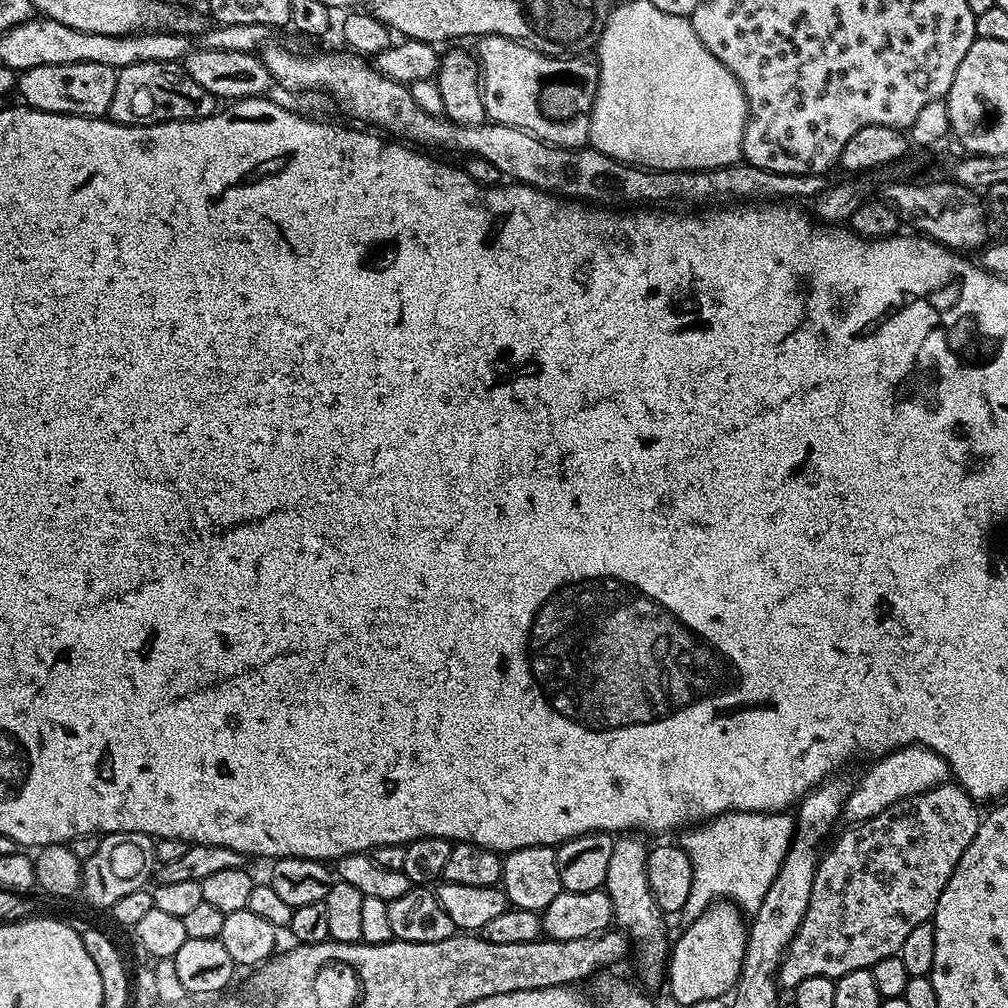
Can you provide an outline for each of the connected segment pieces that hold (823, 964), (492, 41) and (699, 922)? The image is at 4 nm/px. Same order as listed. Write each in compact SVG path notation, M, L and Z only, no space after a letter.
M955 782L940 784L922 794L899 800L894 806L874 814L874 818L845 827L845 832L831 841L832 849L825 851L814 874L814 890L810 890L810 906L806 918L798 926L798 934L784 952L778 973L781 989L795 990L802 978L850 974L850 970L871 968L887 956L899 953L902 942L914 926L929 923L936 915L938 898L950 882L950 874L958 866L966 846L974 842L982 819L977 801Z
M481 36L475 44L484 109L491 123L526 130L556 148L588 144L592 107L600 85L600 66L595 59L587 60L584 54L548 56L505 36Z
M717 902L708 907L697 920L687 925L688 929L681 934L670 948L666 965L666 984L678 1003L690 1006L694 1002L702 1002L702 998L724 998L736 987L740 976L742 958L748 941L745 913L731 902Z

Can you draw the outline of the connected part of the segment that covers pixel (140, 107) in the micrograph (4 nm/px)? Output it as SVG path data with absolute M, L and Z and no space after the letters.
M138 62L134 66L119 69L116 74L114 99L110 102L108 116L115 124L165 124L175 120L201 120L217 111L218 101L210 90L198 86L194 78L179 63Z

